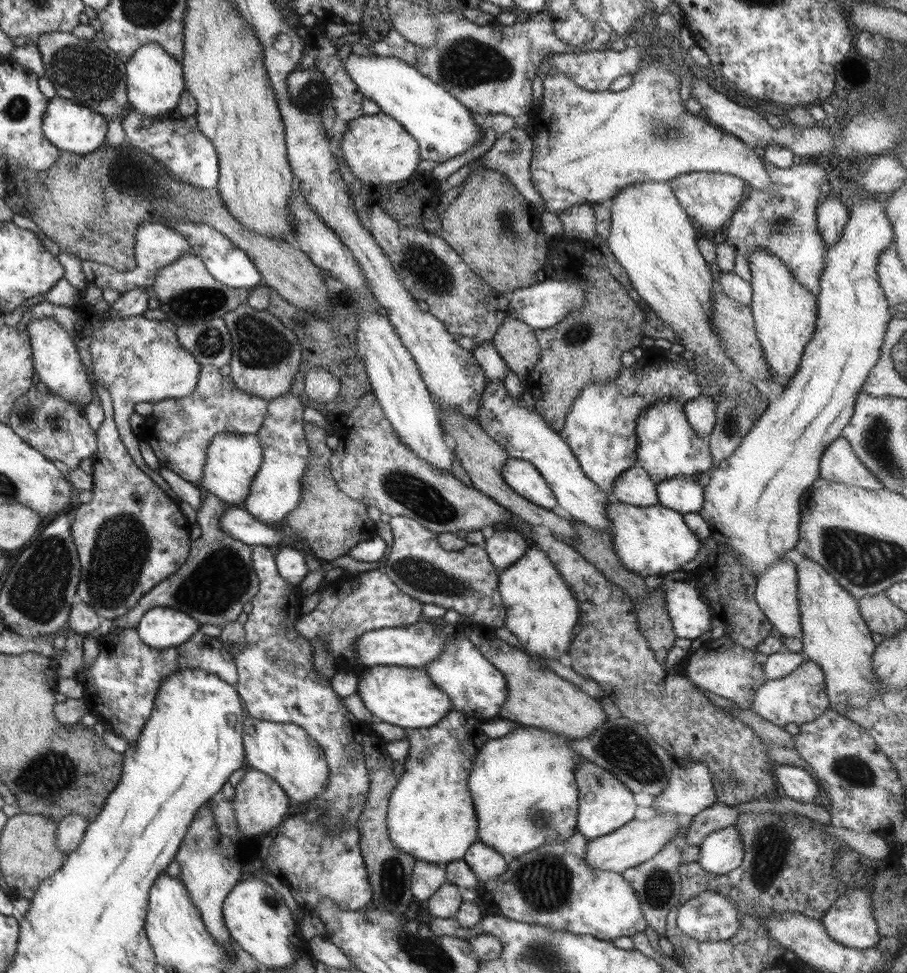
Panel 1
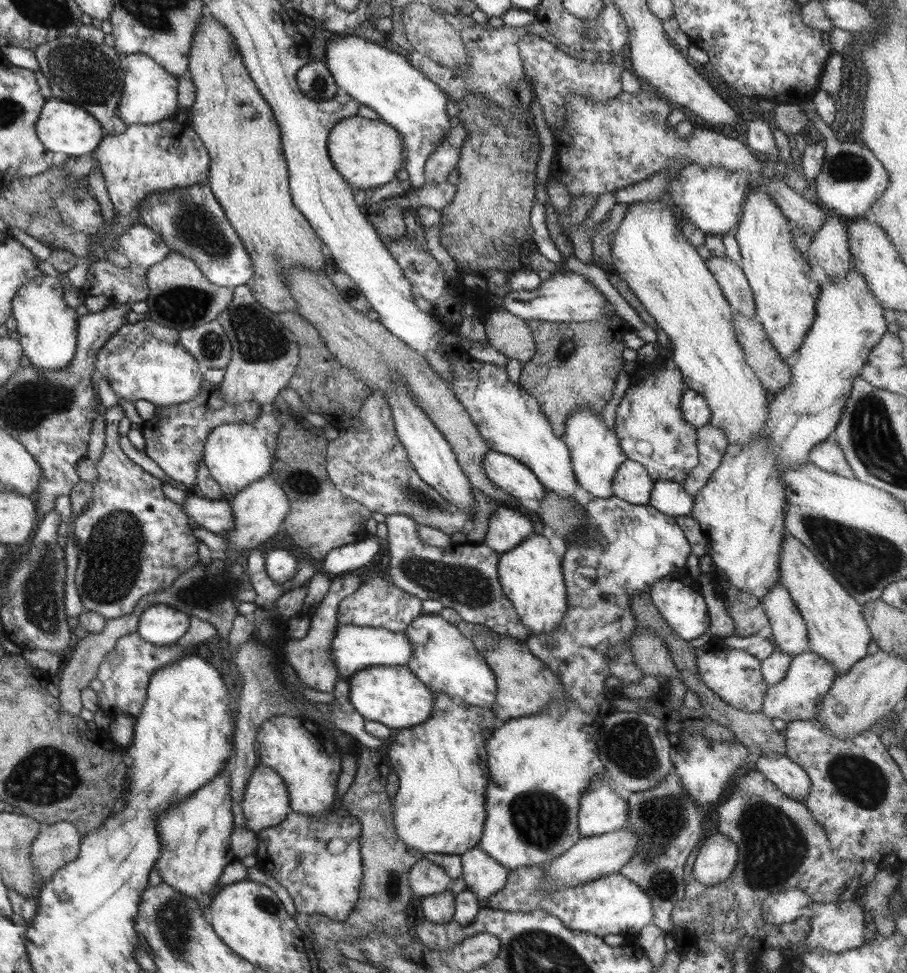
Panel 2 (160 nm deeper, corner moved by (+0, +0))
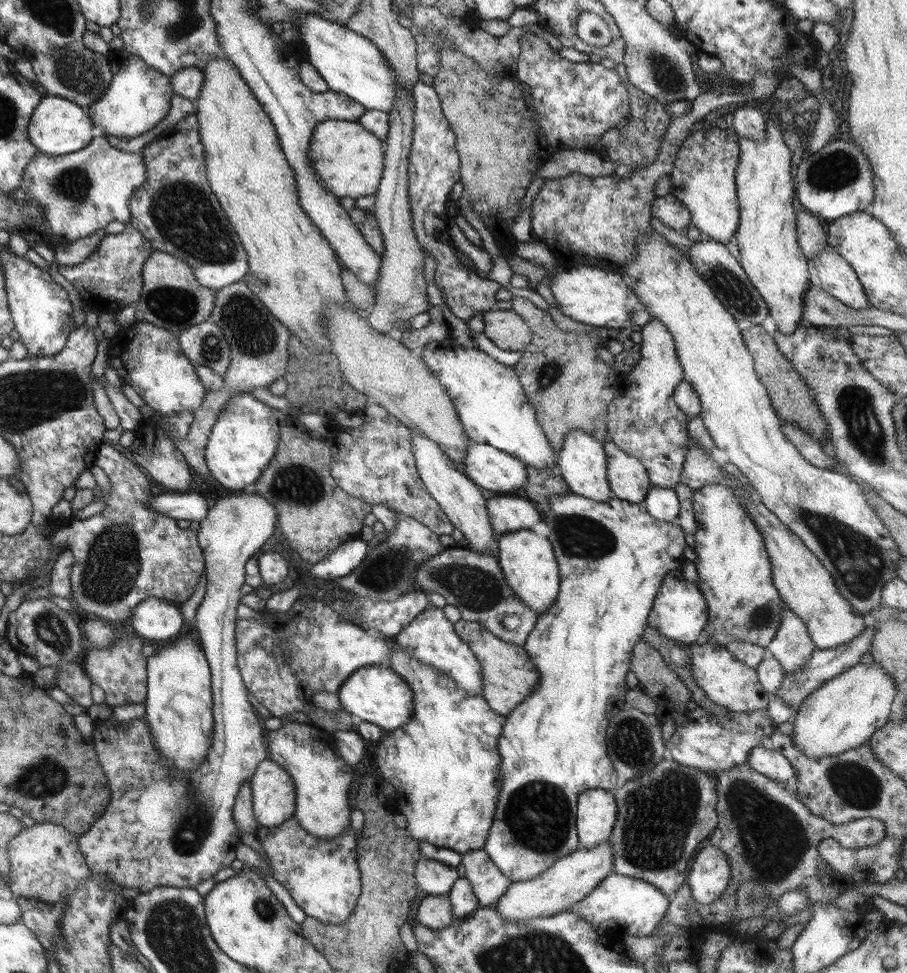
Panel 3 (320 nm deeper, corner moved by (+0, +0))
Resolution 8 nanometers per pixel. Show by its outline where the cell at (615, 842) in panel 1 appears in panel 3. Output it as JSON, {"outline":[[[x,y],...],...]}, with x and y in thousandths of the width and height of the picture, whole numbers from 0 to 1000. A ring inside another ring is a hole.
{"outline":[[[666,865],[655,872],[637,872],[613,884],[602,897],[587,904],[566,906],[545,929],[547,937],[557,943],[558,948],[566,948],[566,946],[583,946],[594,941],[613,941],[630,935],[666,905],[667,901],[677,897],[674,869],[670,865]]]}

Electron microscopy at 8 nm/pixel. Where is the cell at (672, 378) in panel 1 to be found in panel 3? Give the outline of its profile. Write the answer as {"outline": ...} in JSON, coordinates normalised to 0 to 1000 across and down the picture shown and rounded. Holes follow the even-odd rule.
{"outline":[[[639,442],[628,443],[622,451],[620,462],[616,462],[615,484],[617,490],[626,498],[627,506],[644,510],[655,516],[670,516],[676,511],[668,489],[668,466],[665,454],[655,452],[646,444]]]}

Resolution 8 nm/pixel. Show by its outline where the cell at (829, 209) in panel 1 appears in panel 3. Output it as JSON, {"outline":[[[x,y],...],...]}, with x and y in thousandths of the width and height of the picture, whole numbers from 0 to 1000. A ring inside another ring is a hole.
{"outline":[[[910,253],[895,267],[902,280],[904,294],[933,314],[942,319],[955,319],[959,316],[943,277],[933,269],[921,255]]]}

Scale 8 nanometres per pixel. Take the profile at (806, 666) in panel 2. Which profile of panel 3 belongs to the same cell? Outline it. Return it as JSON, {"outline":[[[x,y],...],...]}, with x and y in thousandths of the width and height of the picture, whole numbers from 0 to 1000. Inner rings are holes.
{"outline":[[[958,642],[944,654],[944,656],[936,658],[933,662],[927,662],[922,666],[899,667],[894,672],[893,678],[883,687],[883,689],[867,694],[865,698],[862,700],[861,706],[854,713],[859,715],[860,719],[864,720],[879,732],[879,728],[883,725],[886,716],[895,713],[904,704],[913,701],[916,697],[948,682],[950,673],[959,668],[965,652],[966,646],[961,642]]]}

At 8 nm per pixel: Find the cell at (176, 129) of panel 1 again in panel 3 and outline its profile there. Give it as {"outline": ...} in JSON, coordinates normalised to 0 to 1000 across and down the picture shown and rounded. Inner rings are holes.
{"outline":[[[109,140],[86,156],[66,160],[40,158],[25,179],[25,187],[9,200],[25,208],[36,203],[47,214],[47,247],[57,257],[66,250],[77,250],[117,234],[121,227],[141,230],[143,208],[149,195],[162,184],[161,164],[154,157],[137,156]]]}

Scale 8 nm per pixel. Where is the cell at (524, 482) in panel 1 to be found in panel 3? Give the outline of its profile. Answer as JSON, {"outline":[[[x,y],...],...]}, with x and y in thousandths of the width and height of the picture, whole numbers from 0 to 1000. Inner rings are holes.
{"outline":[[[515,454],[512,477],[507,483],[525,499],[549,508],[578,508],[580,478],[567,469],[539,456]]]}

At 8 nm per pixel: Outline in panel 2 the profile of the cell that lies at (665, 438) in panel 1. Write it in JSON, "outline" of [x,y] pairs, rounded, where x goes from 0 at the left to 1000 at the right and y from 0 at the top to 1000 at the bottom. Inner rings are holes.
{"outline":[[[729,369],[729,371],[733,372],[734,378],[730,379],[727,384],[717,385],[708,395],[695,396],[691,400],[679,420],[677,441],[688,468],[693,473],[708,477],[719,493],[753,496],[772,475],[767,460],[768,439],[759,436],[751,422],[751,409],[756,398],[750,379],[745,378],[745,373],[741,369]]]}

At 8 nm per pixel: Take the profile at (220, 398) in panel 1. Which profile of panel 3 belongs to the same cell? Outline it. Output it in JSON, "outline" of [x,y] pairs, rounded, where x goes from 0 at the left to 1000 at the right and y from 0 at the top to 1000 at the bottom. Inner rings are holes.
{"outline":[[[206,421],[196,428],[179,428],[178,431],[152,431],[152,451],[140,460],[146,472],[150,470],[150,477],[159,481],[163,489],[168,490],[169,495],[180,502],[183,506],[203,507],[213,503],[217,496],[216,489],[209,486],[206,471],[193,459],[190,451],[181,447],[182,442],[187,442],[192,450],[200,451],[204,449],[211,440],[211,434],[214,432],[212,423]]]}

